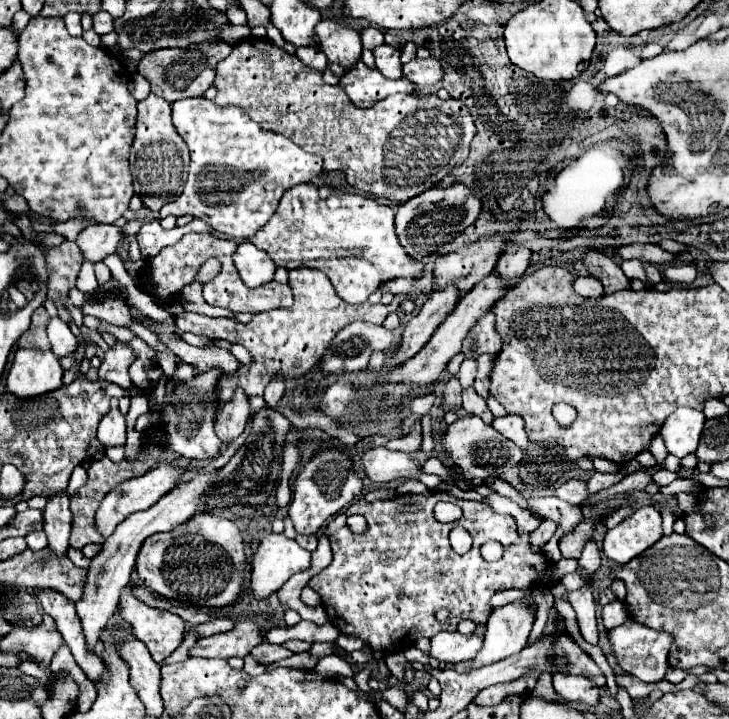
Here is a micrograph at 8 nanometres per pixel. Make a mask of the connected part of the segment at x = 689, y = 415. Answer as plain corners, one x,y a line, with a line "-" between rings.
693,408
675,410
661,428
661,438
669,454
677,458
693,454
699,446
703,424
705,424
703,412
693,410

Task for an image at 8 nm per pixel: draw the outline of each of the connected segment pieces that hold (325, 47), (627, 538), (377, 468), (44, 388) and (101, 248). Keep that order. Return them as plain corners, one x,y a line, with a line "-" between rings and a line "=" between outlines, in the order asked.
321,20
319,26
315,26
315,32
319,36
319,48
327,54
331,64
351,68
361,58
361,36
353,28
341,26
333,20
=
641,506
619,526
607,530
603,552
617,564
627,564
663,536
661,514
653,506
=
383,446
367,450
361,456
361,468
365,470
367,478
377,482
377,484
387,484
391,480
399,478
411,478
411,480
421,480
429,488
435,488
441,480
437,476
423,474
415,462
411,460
409,454
405,452
391,452
=
19,348
7,374
7,390
19,398
35,398
61,388
63,368
53,352
=
97,224
85,228
75,242
81,248
83,260
101,262
115,252
119,238
121,238
121,228
113,224

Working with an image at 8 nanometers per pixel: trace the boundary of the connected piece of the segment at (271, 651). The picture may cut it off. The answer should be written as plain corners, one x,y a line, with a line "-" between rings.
265,640
265,642
261,642
259,646
255,646
255,648
251,650
251,654
253,654
259,662
263,662
263,664
277,662
277,660
281,660
281,658
289,658
289,656
293,656
293,652
291,652
291,650
287,650
285,646
269,644
267,640

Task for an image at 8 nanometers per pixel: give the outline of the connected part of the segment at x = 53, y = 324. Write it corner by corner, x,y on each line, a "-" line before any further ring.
51,318
49,326
47,326
47,334
49,334
49,342
51,342
51,350
63,358
67,354
73,354
79,346
77,336
69,330
69,326
59,320
59,318

